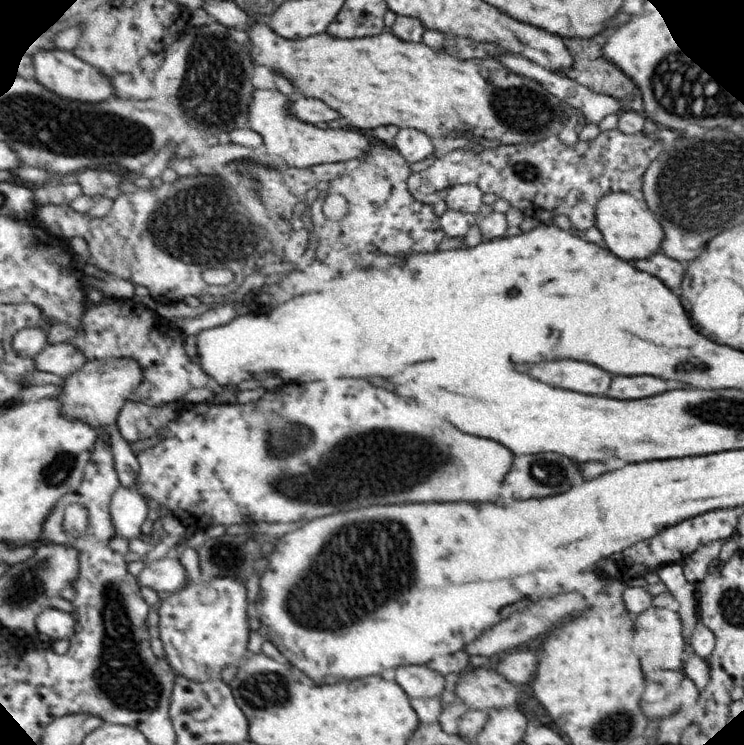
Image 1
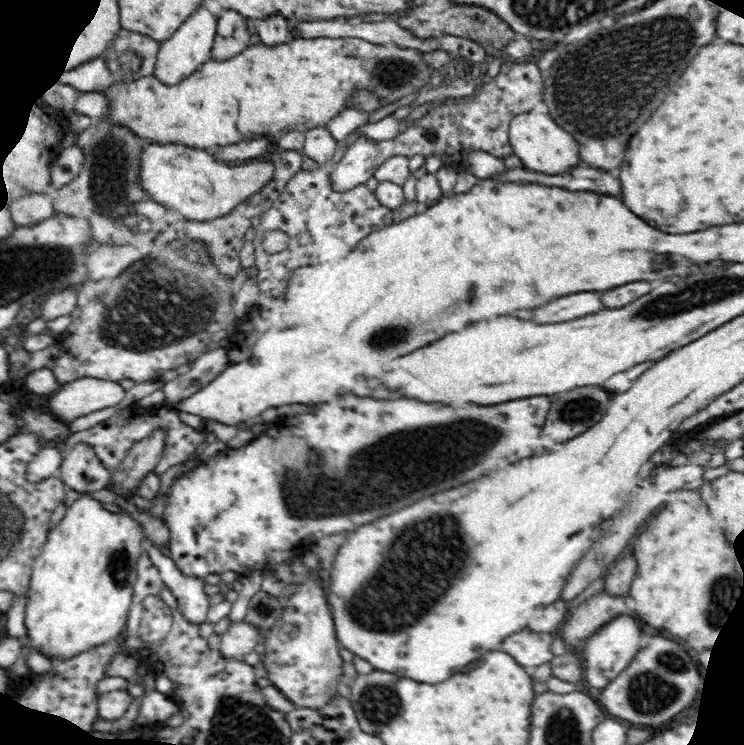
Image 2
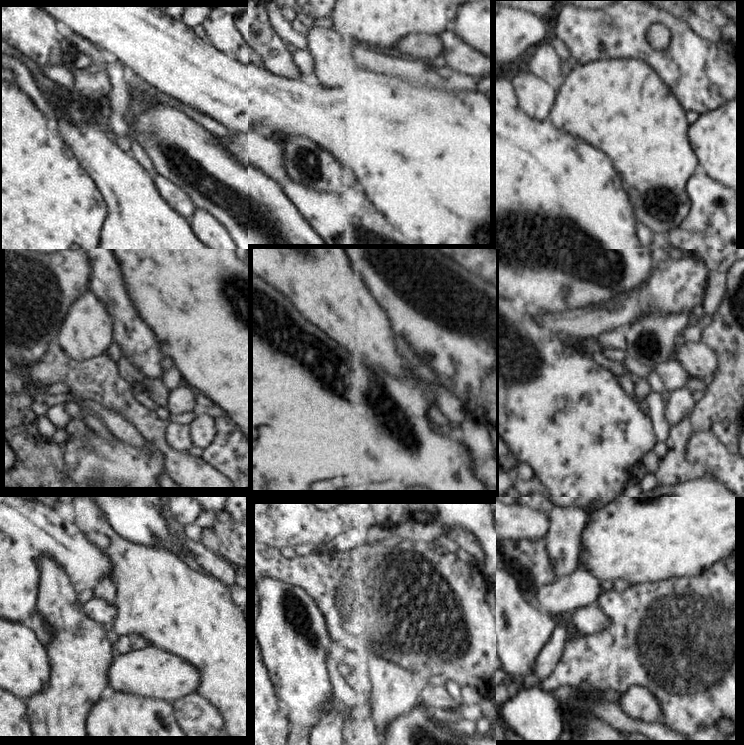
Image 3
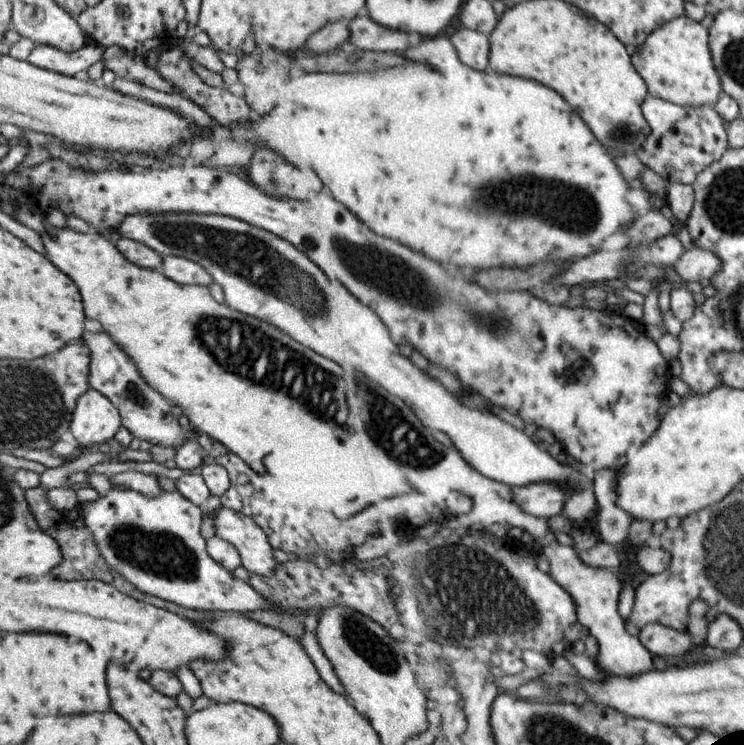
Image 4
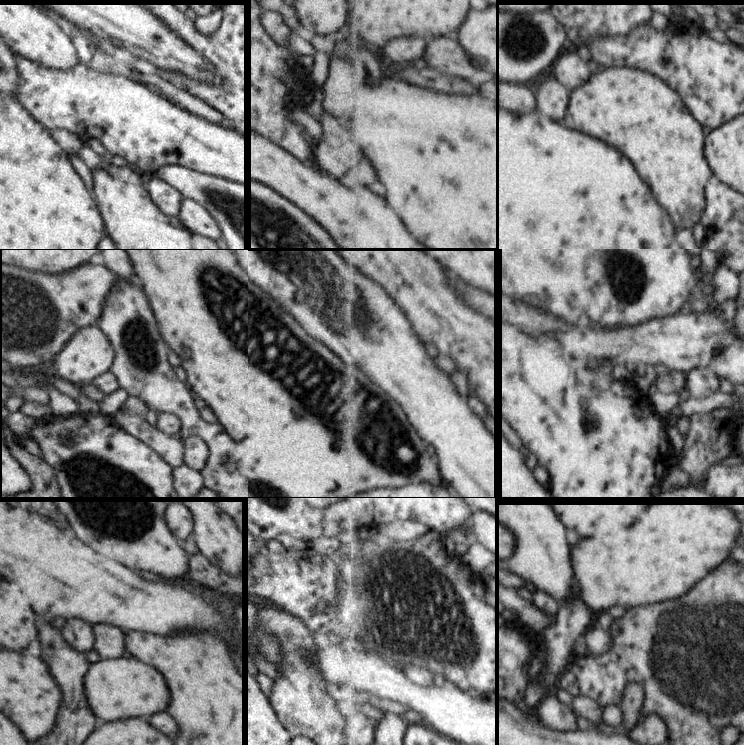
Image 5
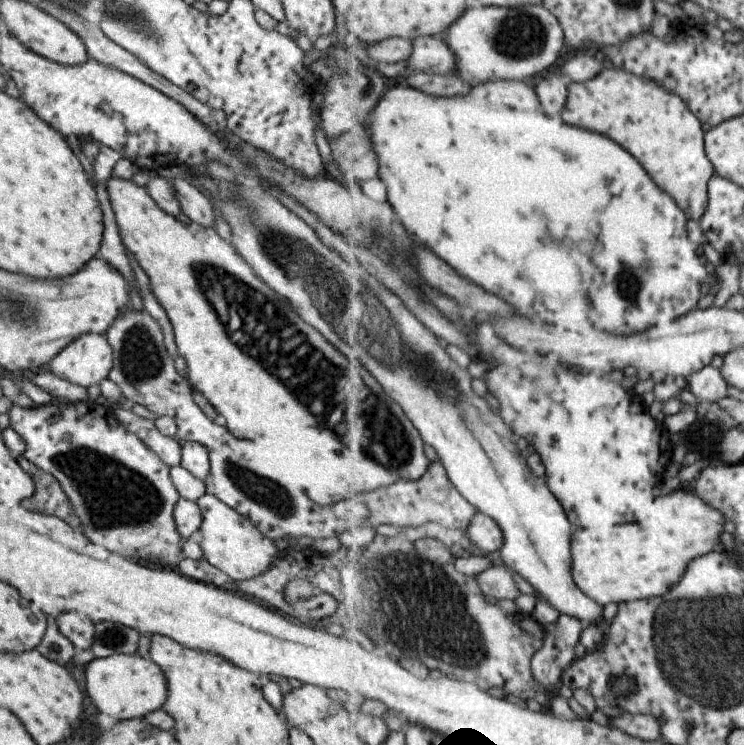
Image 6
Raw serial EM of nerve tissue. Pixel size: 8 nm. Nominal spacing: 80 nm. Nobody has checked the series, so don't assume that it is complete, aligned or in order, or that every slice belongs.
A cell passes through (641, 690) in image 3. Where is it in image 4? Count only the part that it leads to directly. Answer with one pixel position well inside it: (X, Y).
(724, 631)

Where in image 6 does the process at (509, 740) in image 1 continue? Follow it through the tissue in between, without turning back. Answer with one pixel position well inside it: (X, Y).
(494, 43)

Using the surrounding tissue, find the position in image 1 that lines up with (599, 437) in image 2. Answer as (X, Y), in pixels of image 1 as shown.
(558, 516)

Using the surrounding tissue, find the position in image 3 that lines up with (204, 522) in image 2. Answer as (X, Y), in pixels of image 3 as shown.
(589, 441)

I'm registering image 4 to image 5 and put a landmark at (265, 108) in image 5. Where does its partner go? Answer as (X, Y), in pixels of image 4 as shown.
(201, 144)

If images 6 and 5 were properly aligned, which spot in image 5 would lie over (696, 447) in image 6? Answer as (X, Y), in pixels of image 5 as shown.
(702, 447)

